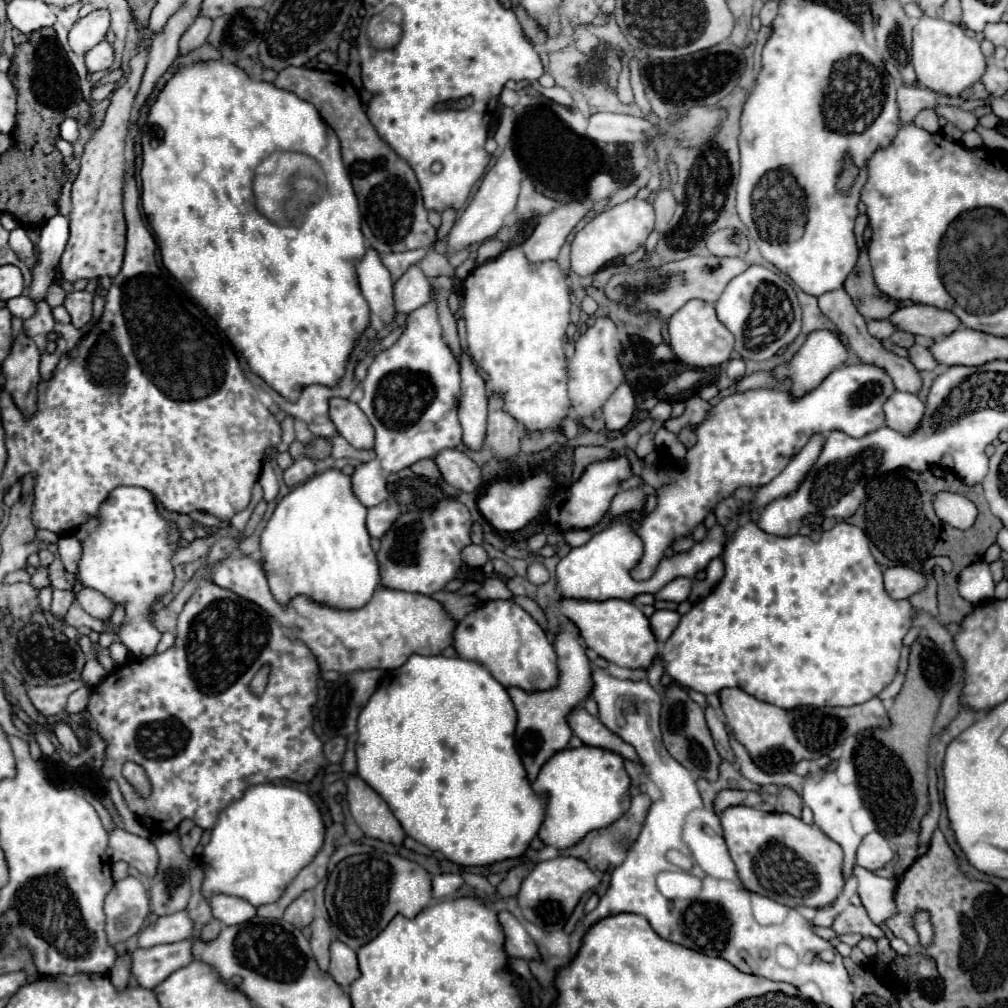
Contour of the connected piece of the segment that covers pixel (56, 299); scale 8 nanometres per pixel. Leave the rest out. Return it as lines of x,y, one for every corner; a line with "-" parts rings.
52,283
50,287
48,287
48,293
46,293
46,303
50,305
50,307
56,307
56,305
62,305
62,301
64,301
64,297
66,297
66,293
64,293
64,289
60,287
60,285
56,285
56,283

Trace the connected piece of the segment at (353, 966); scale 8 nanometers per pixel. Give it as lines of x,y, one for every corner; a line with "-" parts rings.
332,941
330,945
330,969
328,973
334,977
334,981
342,987
348,987
354,979
360,977
356,951
352,951
342,941

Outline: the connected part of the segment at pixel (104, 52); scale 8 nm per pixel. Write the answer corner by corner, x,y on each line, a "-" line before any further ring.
106,41
98,43
96,47
92,47
84,55
84,63
86,63
86,67
88,67
90,73
94,73
94,71
106,71
112,65
112,59
114,59
114,51
112,51
112,45
106,43

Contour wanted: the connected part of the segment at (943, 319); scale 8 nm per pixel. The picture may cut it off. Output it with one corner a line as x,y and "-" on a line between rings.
930,305
900,307
896,309
896,313
892,313
890,323
900,331
934,339
934,341
944,335
950,335
960,327
960,319
954,313

